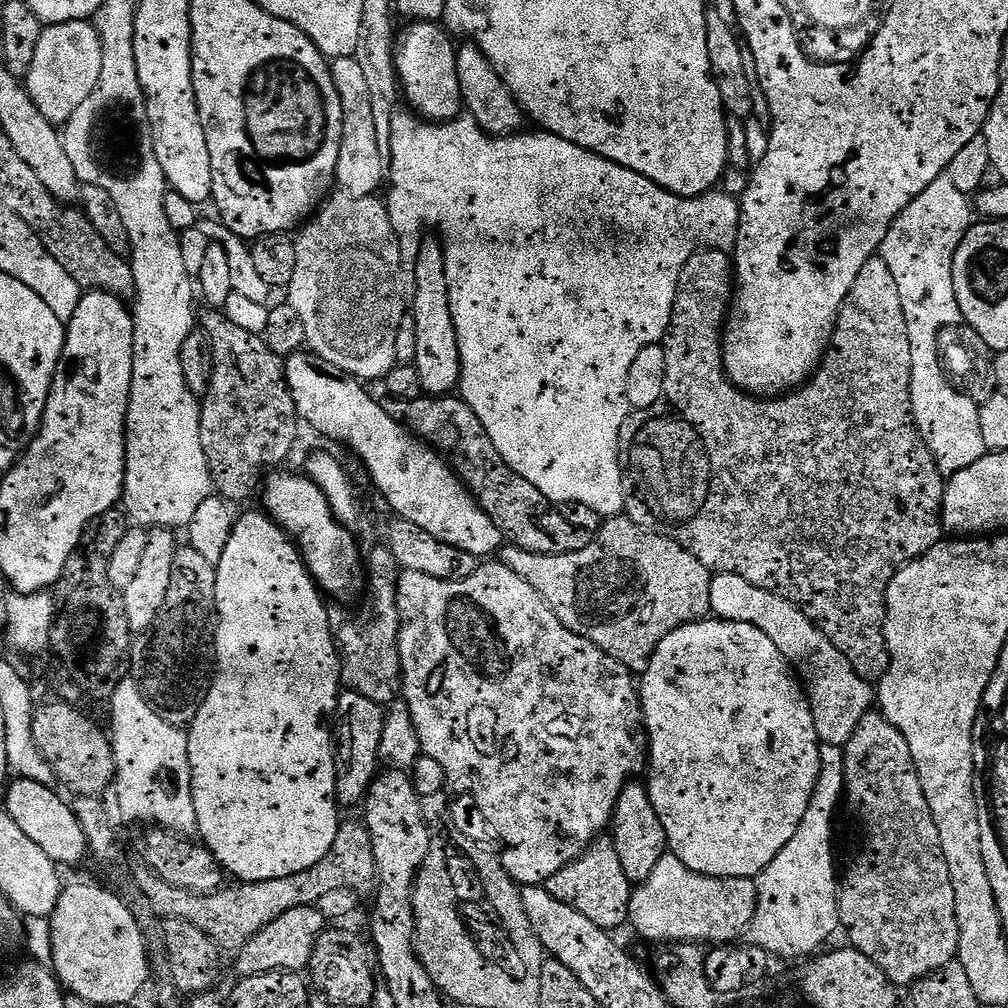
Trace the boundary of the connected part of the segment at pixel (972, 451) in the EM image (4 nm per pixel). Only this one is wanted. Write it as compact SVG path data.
M945 174L930 182L896 216L882 249L886 266L890 266L894 282L898 282L898 298L902 298L906 330L910 334L912 413L930 454L934 454L938 470L946 478L958 470L966 470L966 466L974 466L978 458L986 455L976 401L971 395L955 392L950 380L940 380L946 368L940 364L942 341L936 336L940 324L950 322L956 326L962 320L958 294L954 294L954 254L973 223L974 208L969 197L954 187Z

